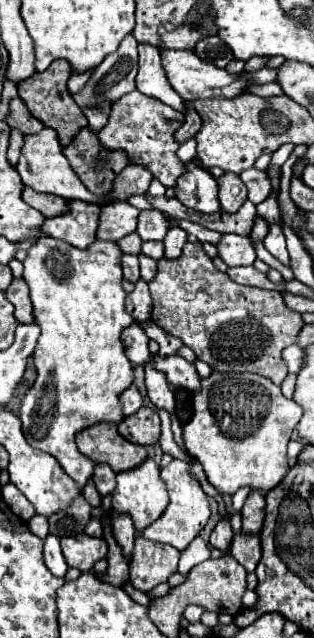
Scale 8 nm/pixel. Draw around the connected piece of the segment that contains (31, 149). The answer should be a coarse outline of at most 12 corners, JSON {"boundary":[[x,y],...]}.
{"boundary":[[57,133],[23,137],[21,181],[65,199],[97,203],[71,169]]}

